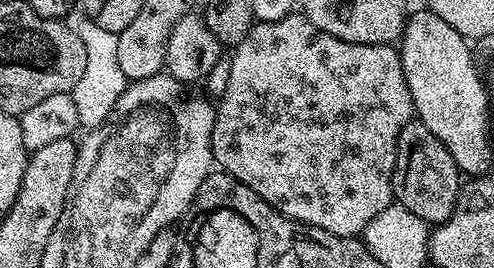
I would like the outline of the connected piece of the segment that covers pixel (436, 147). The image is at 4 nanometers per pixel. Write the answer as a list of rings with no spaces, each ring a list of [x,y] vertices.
[[[419,120],[407,122],[398,132],[396,163],[392,169],[392,197],[427,224],[439,224],[452,215],[460,197],[462,175],[454,164],[454,156]]]

